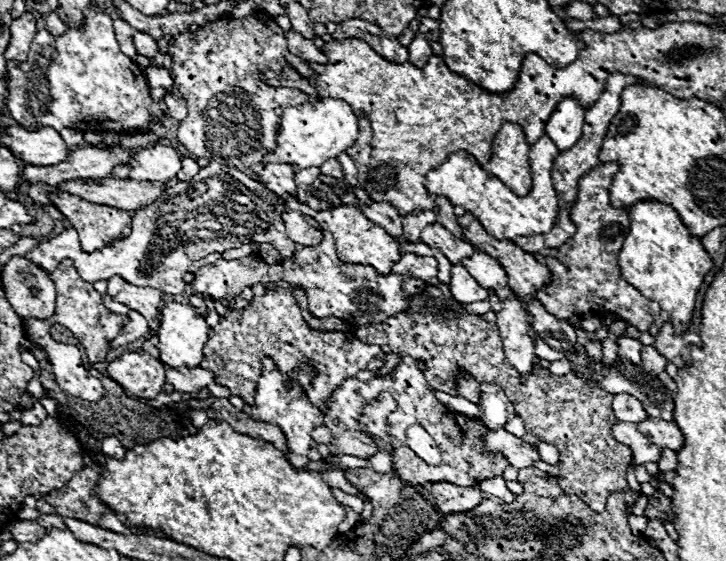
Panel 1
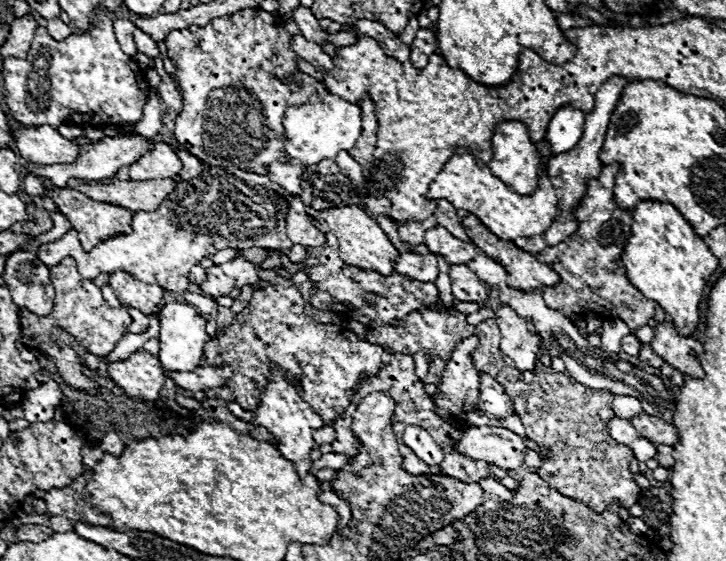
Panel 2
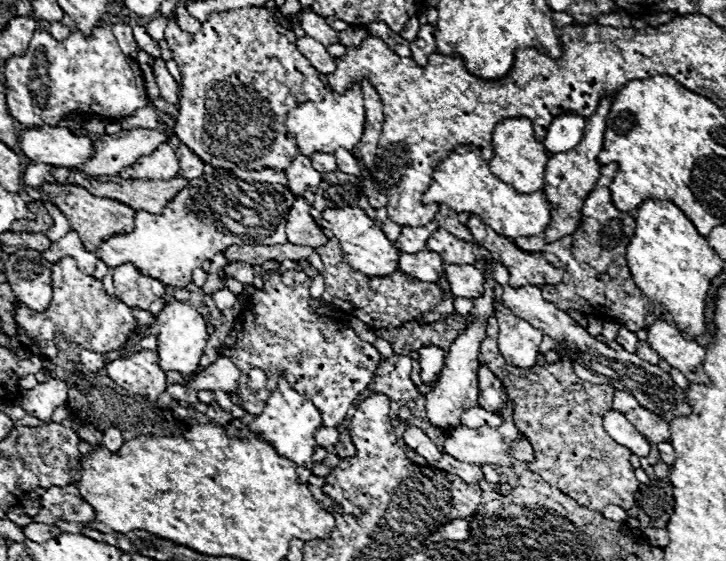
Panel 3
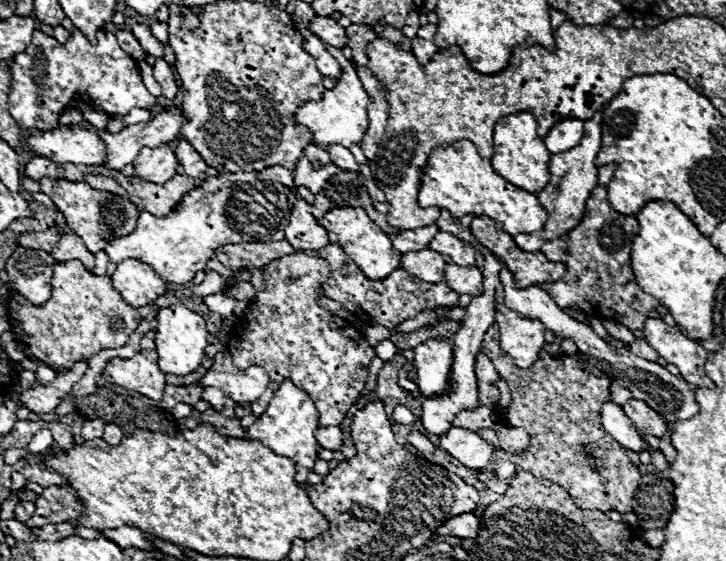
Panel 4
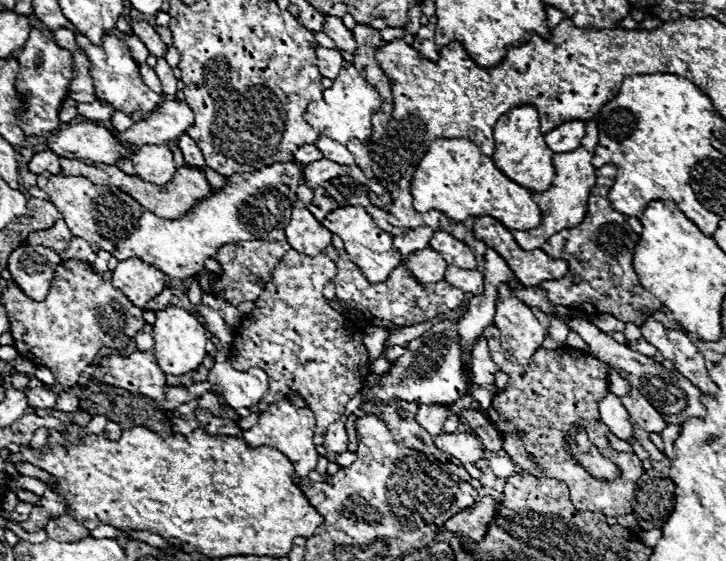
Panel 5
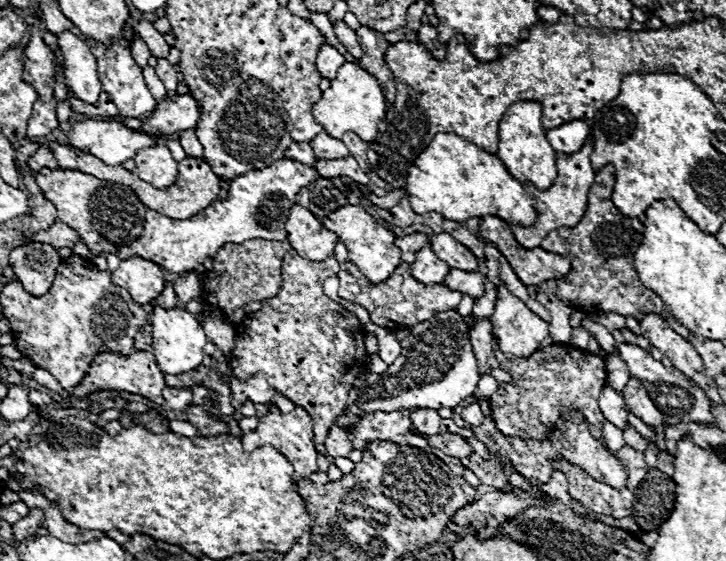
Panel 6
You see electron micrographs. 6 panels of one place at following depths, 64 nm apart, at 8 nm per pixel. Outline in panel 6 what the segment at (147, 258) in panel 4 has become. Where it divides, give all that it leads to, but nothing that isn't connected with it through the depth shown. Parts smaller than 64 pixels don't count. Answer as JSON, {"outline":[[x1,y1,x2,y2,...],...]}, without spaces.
{"outline":[[276,160,276,164,248,172,244,176,238,176,232,180,230,192,226,200,218,200,210,204,206,210,194,214,192,218,186,218,182,222,172,222,170,218,148,210,144,218,144,232,138,240,134,240,128,246,122,246,118,250,118,256,122,260,138,254,142,258,148,258,156,264,160,264,164,270,170,272,192,272,196,264,202,264,206,258,214,258,216,252,232,242,232,244,242,244,244,240,252,240,260,236,260,224,256,224,256,212,264,208,264,200,288,200,292,204,292,196,296,196,302,188,312,188,314,182,318,180,318,170,316,166,306,166,296,160]]}

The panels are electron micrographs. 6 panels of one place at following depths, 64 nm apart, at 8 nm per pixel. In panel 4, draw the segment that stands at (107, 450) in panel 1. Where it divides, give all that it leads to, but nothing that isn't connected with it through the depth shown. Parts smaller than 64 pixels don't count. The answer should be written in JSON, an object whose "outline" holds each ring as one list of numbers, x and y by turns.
{"outline":[[106,424,104,440,108,440,108,444,118,444,122,440,122,430,116,424]]}

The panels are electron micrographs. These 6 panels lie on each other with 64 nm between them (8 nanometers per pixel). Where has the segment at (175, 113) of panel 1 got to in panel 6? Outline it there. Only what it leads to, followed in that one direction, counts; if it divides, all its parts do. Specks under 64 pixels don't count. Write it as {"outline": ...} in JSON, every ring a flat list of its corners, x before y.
{"outline":[[166,58,158,60,158,64,156,64,156,74,158,74,158,78,164,82,164,86,166,86,168,92,174,92,174,90,176,90,176,86,178,86,178,70,176,70]]}

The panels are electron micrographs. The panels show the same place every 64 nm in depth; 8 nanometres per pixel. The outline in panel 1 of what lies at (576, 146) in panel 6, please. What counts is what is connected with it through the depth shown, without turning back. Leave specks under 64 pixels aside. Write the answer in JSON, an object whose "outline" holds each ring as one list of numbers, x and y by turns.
{"outline":[[564,98,552,112,546,124,546,134,560,152,572,148,582,136,584,112,586,110,578,104,576,98]]}

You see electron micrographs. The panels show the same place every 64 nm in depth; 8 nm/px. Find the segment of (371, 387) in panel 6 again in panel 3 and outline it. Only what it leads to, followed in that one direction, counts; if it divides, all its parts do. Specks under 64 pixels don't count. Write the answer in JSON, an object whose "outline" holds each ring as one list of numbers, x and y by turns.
{"outline":[[428,346,428,348,420,348,418,350,420,358,418,362,422,364,420,366,420,376,422,376,422,384,426,386,434,386,442,368,444,368,444,362,446,362,446,356,444,356,444,350,442,348,436,348,436,346]]}

